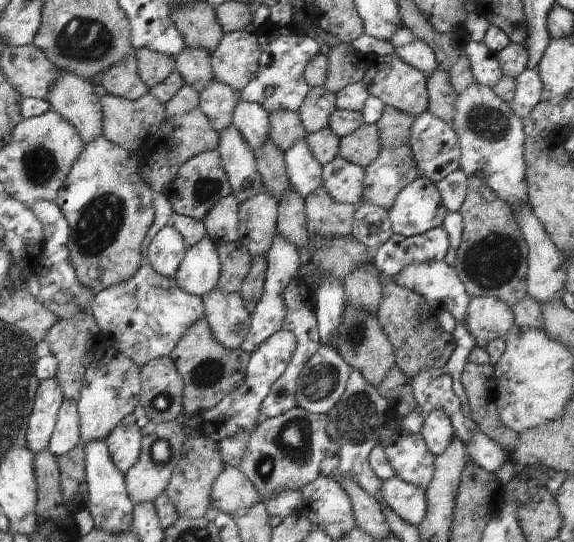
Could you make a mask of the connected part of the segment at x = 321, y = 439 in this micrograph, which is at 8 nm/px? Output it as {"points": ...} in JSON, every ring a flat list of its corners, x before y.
{"points":[[296,407,278,417,262,418,259,421,255,430,247,439,243,459,241,459,241,463,237,465,237,468,249,479,249,482,259,493,260,499,269,499,275,493,287,491,287,489,300,491,301,487,305,487,307,483,315,481,319,475,331,476,331,473,336,471,340,463,339,447,326,431,327,419,327,414,311,414,305,409]]}

